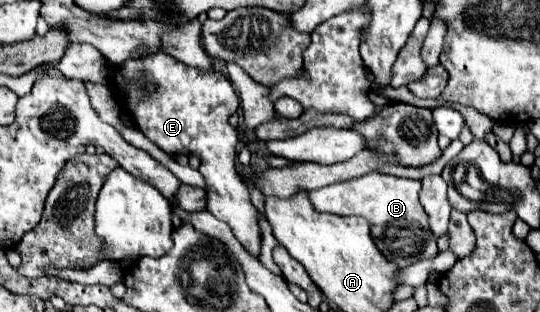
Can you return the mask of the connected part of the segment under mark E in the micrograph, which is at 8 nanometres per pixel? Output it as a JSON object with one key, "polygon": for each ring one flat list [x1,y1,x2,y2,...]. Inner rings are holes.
{"polygon":[[159,52,155,58,125,60,115,72,117,98,125,112,151,142,167,154,187,154,201,160,199,172,207,184,209,204,207,210,219,220,225,220,237,240,255,256,261,248,261,230,257,224,257,208,249,200,249,192,235,170,237,130,229,126,229,116,239,108,239,96,231,82,217,70,191,68,173,56],[149,78,157,88,147,92,145,80]]}

